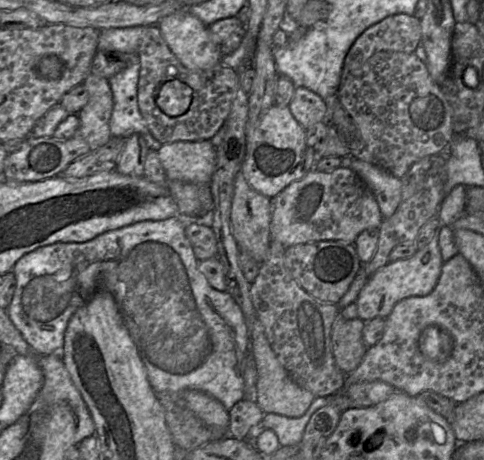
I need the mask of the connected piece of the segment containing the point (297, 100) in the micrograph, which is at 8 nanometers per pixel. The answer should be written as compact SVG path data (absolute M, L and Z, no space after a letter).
M295 87L289 110L305 131L327 118L326 101L305 87Z

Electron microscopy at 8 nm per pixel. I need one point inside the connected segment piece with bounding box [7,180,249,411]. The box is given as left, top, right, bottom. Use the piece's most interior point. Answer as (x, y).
(189, 335)

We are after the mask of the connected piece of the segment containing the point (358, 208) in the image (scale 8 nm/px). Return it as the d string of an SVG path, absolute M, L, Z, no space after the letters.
M338 167L330 172L313 168L302 179L292 182L271 199L270 236L285 248L325 240L353 244L363 230L379 228L382 219L374 194L351 168Z

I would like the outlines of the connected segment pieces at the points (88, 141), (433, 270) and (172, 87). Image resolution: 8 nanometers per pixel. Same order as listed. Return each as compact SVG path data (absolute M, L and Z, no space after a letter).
M90 73L82 83L88 92L88 102L77 114L79 127L67 140L50 137L27 137L22 147L9 153L1 177L13 182L37 182L61 174L72 162L105 145L111 138L109 120L113 95L107 79Z
M441 226L435 230L429 243L413 255L388 262L370 276L355 301L358 318L365 322L376 317L386 318L399 301L412 296L426 296L433 291L444 264L439 247L440 229Z
M178 80L166 82L157 97L159 109L170 117L184 114L192 101L192 89Z

